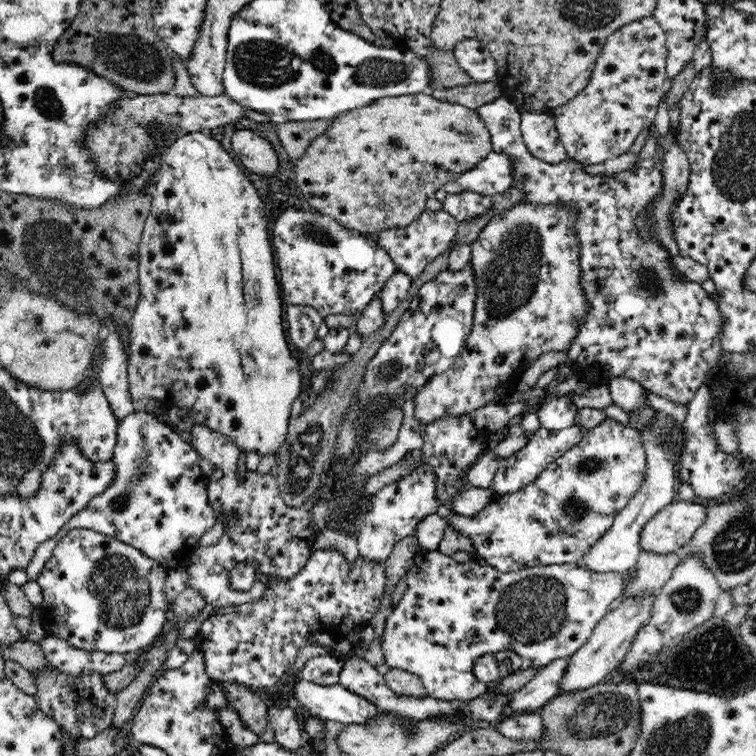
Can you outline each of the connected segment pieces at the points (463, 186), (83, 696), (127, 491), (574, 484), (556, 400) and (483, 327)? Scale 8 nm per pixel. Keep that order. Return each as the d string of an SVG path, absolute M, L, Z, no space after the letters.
M493 150L474 168L444 183L443 189L447 194L458 194L464 190L470 190L470 192L491 197L512 187L513 182L514 159L508 153Z
M50 664L45 673L36 671L33 676L36 682L36 694L33 696L36 704L46 716L52 717L62 733L74 739L91 739L112 725L117 697L106 687L102 674L90 673L74 677Z
M138 406L134 413L128 414L118 424L116 439L114 456L111 460L116 465L114 482L100 496L92 498L52 538L45 540L46 542L42 542L36 548L31 564L25 568L29 580L36 581L40 570L54 554L54 548L56 548L58 541L72 529L92 529L100 534L120 540L126 545L134 546L140 550L141 554L152 558L152 561L169 572L180 568L187 569L193 564L195 553L199 548L198 539L202 534L206 534L206 530L212 528L216 522L220 522L223 528L237 523L237 514L236 516L220 517L212 510L208 500L208 478L198 465L201 457L190 444L182 440L176 428L159 422L153 414L149 414L142 406Z
M606 419L600 426L586 432L582 441L556 459L536 478L515 494L493 499L486 508L473 516L460 516L453 511L446 517L447 526L472 539L474 555L500 572L524 570L536 565L580 563L592 546L612 526L615 516L642 489L646 477L646 458L640 434L620 422Z
M560 395L544 401L536 413L540 419L541 428L558 432L576 423L579 410L570 397Z
M564 201L557 203L526 203L518 204L511 210L504 212L497 217L491 218L488 224L480 231L477 239L471 243L471 265L476 281L476 298L475 309L473 314L473 327L471 328L463 352L456 359L452 366L445 370L442 374L433 375L431 379L414 394L414 419L420 421L421 425L431 425L445 417L460 417L471 414L473 411L479 410L484 406L492 403L498 396L502 394L512 394L516 387L514 382L518 376L532 364L536 362L538 356L542 356L544 352L568 352L568 348L572 346L578 330L580 330L580 322L584 318L584 314L588 314L588 299L584 296L582 290L582 267L580 267L580 239L578 233L574 229L576 218L579 217L575 208L569 208L564 205Z

